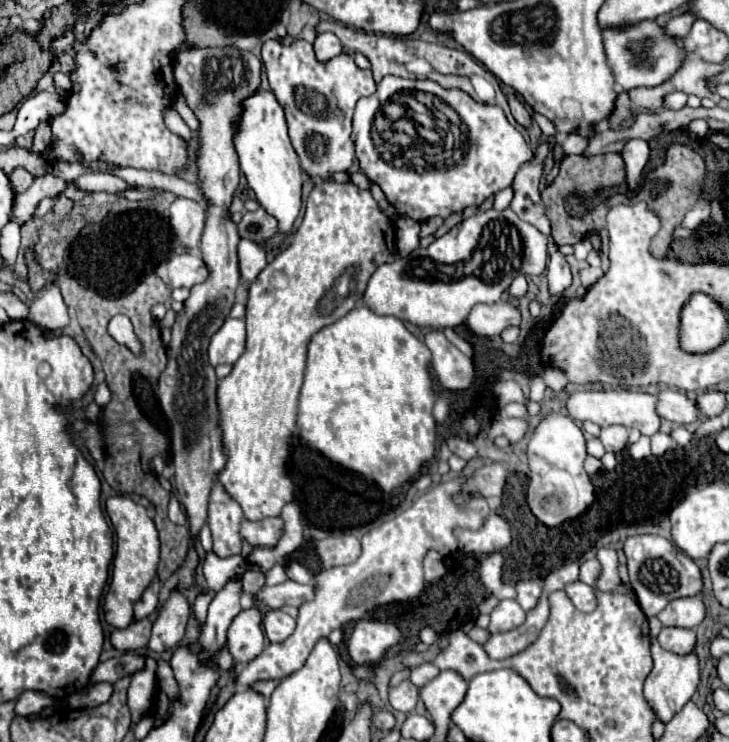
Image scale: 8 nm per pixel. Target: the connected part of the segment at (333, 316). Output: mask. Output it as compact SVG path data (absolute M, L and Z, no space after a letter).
M316 182L306 202L304 220L288 248L276 254L252 282L246 304L246 350L234 364L232 374L218 382L218 410L228 464L216 480L224 482L224 488L242 506L246 518L260 520L280 514L282 506L294 498L294 482L284 472L284 466L296 432L296 402L304 382L310 338L360 304L374 270L380 264L394 260L394 222L380 210L370 190L360 190L350 182Z

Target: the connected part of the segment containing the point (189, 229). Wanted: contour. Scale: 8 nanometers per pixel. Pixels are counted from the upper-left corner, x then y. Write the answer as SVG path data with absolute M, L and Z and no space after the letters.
M176 198L170 206L170 226L184 248L198 248L200 234L204 230L204 220L206 220L206 210L188 198Z

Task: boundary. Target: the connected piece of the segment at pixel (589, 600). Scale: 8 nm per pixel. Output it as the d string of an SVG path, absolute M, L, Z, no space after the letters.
M572 582L564 586L566 596L572 600L572 604L582 612L592 612L596 608L596 596L594 588L584 582Z

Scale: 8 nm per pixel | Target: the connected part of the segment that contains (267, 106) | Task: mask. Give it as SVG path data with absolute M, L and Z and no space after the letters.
M256 92L244 100L244 112L240 124L236 126L236 152L240 158L240 168L248 180L248 186L254 190L260 206L278 220L278 230L258 242L264 252L276 252L286 246L288 236L292 234L292 224L300 214L302 206L302 168L296 150L288 138L288 128L284 120L282 106L274 100L272 92Z

